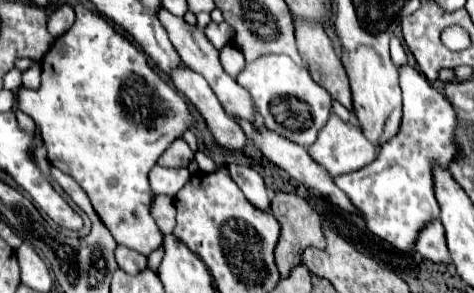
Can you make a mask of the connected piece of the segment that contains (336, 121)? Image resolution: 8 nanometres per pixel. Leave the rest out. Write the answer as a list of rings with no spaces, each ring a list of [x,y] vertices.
[[[331,113],[329,121],[325,123],[325,127],[319,131],[317,141],[307,151],[309,151],[309,155],[311,155],[311,159],[315,163],[319,163],[321,167],[327,169],[327,173],[331,177],[357,171],[359,167],[365,167],[367,163],[371,163],[375,159],[375,155],[377,155],[377,149],[365,139],[365,135],[361,133],[361,129],[355,127],[353,123],[343,121],[335,113]]]

